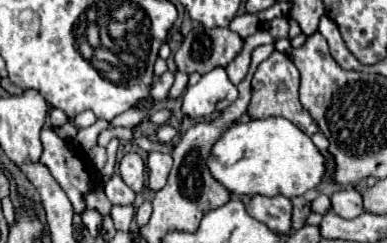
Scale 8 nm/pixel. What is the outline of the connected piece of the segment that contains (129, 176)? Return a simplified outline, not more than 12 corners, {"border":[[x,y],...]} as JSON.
{"border":[[137,153],[121,159],[123,181],[135,193],[145,187],[145,163]]}

